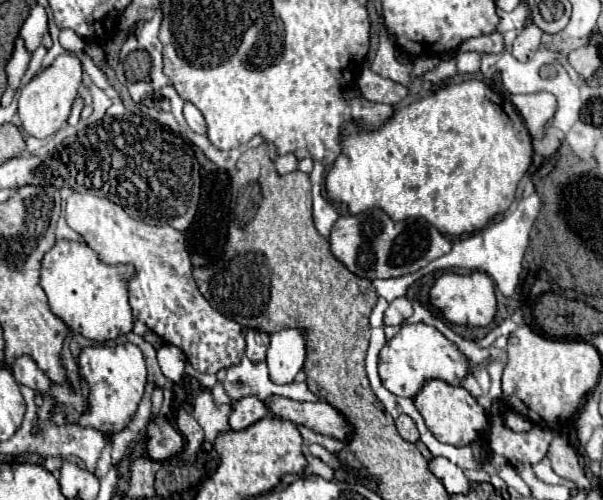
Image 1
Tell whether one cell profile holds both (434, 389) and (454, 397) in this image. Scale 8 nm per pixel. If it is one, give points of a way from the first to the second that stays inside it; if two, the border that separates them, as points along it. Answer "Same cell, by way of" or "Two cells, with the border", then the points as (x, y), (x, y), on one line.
Same cell, by way of (441, 386)

